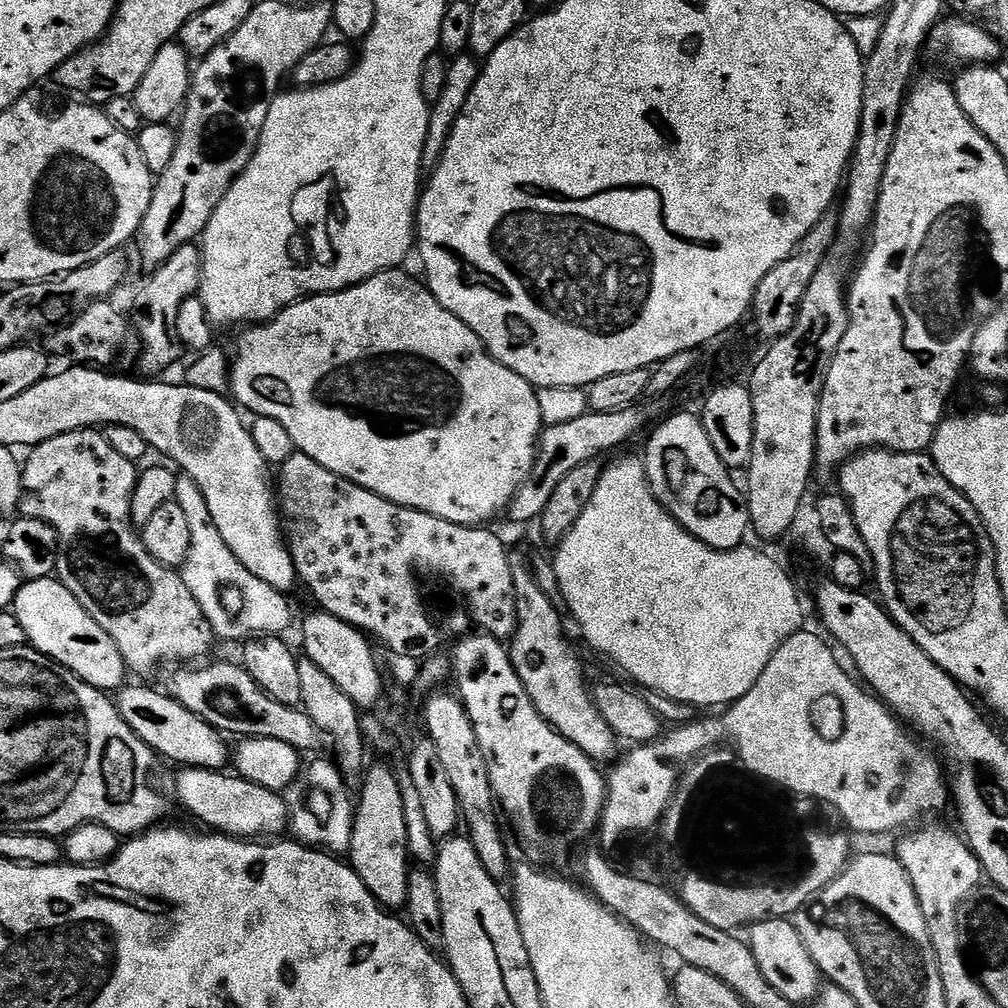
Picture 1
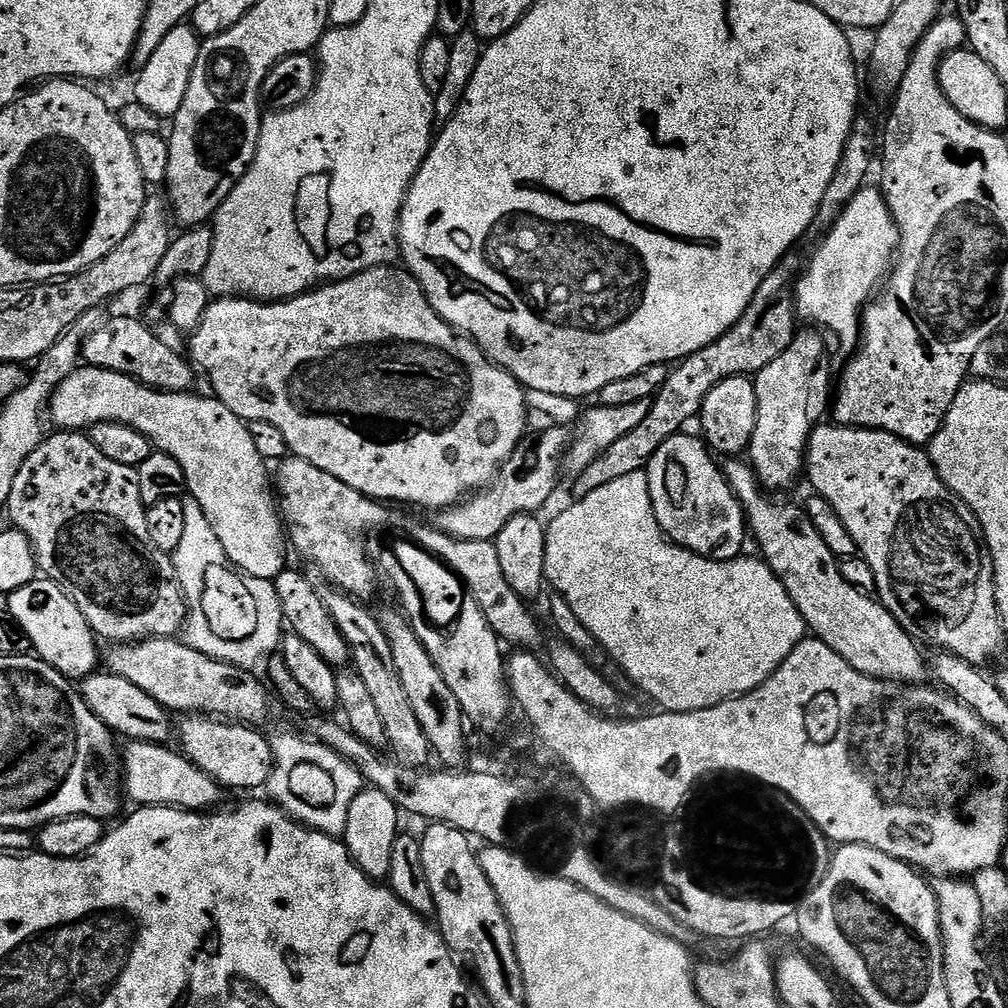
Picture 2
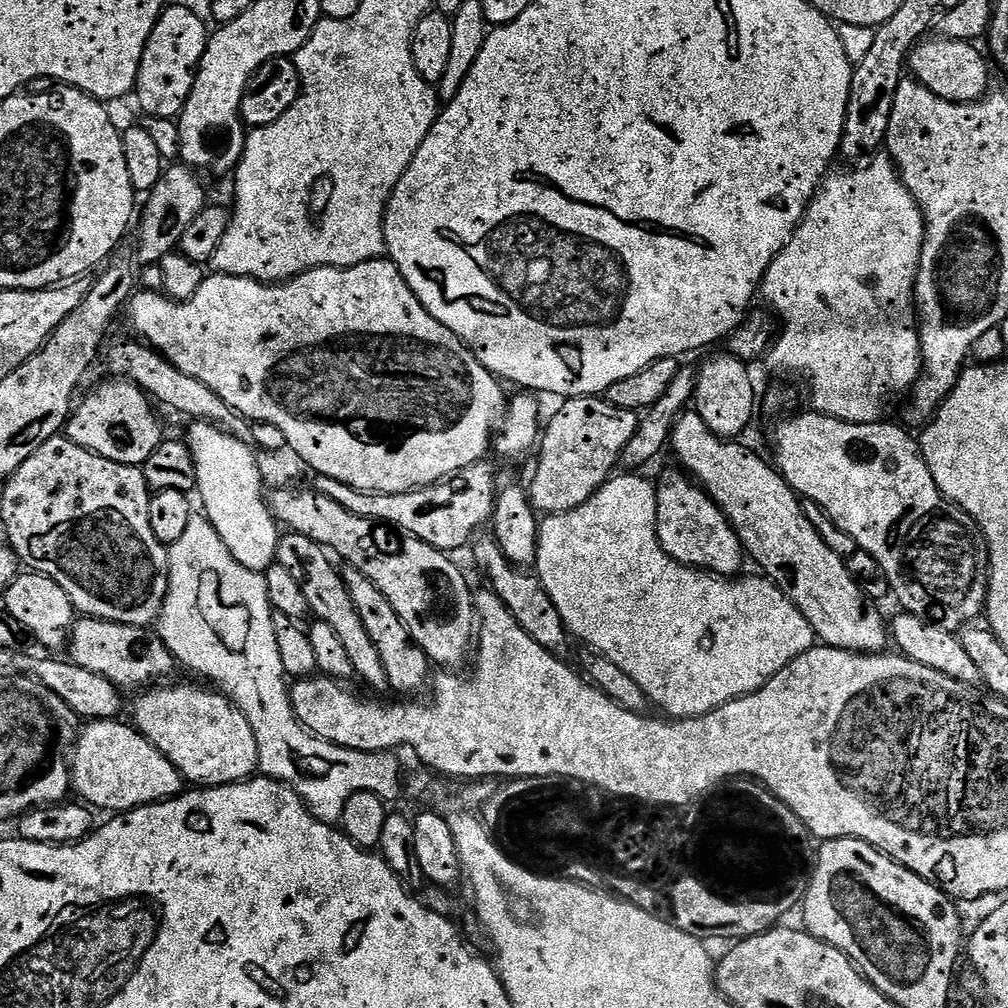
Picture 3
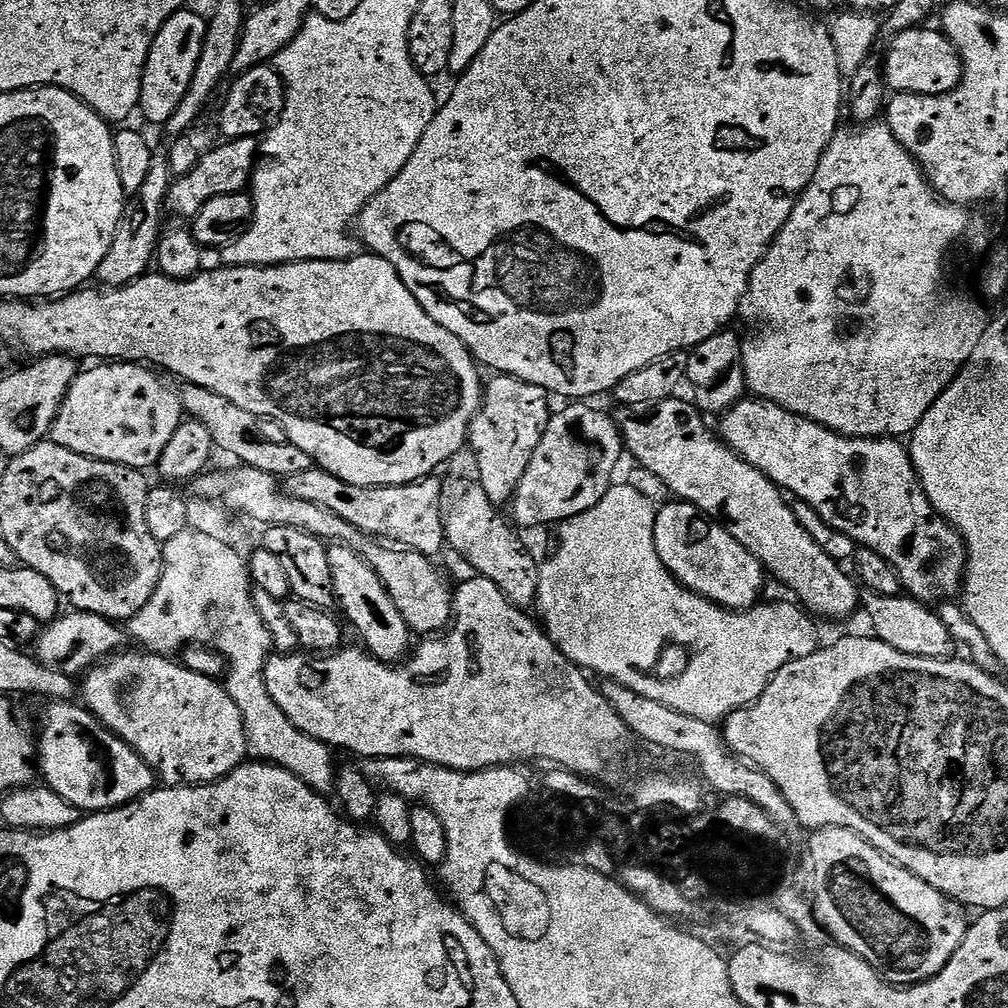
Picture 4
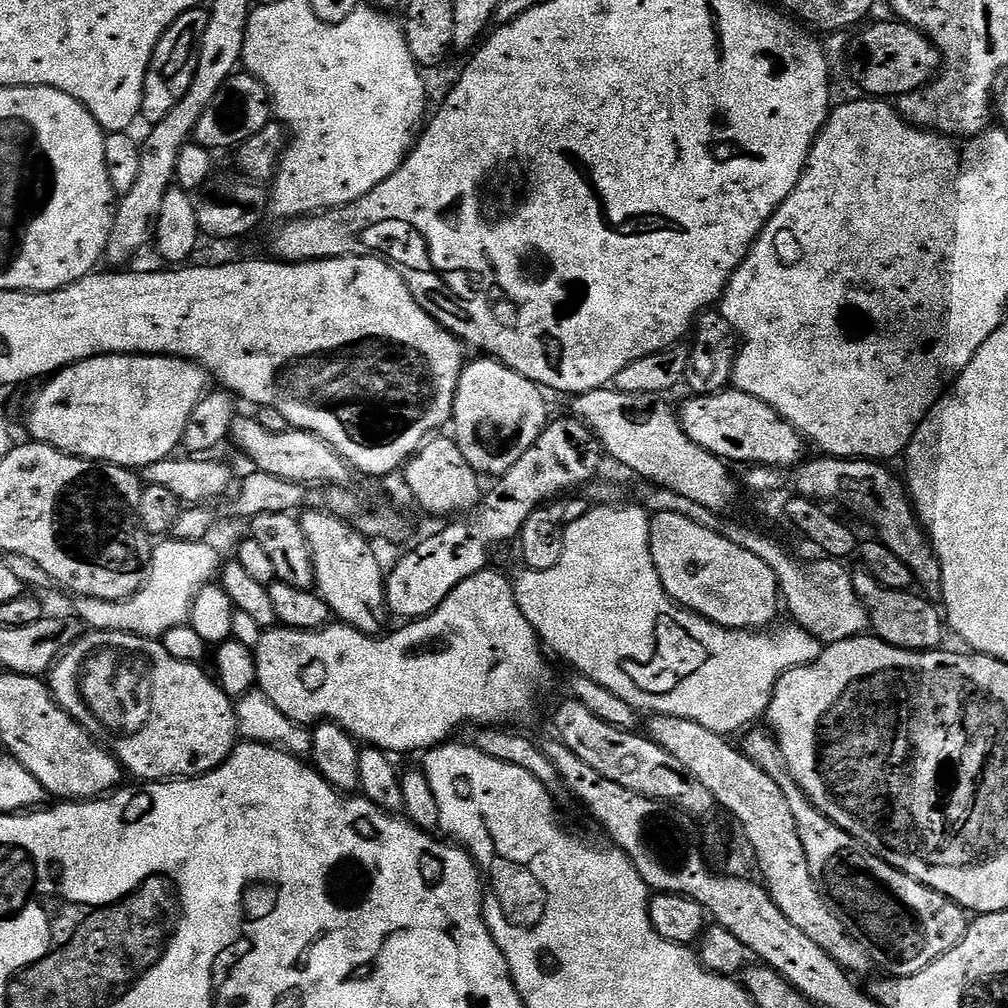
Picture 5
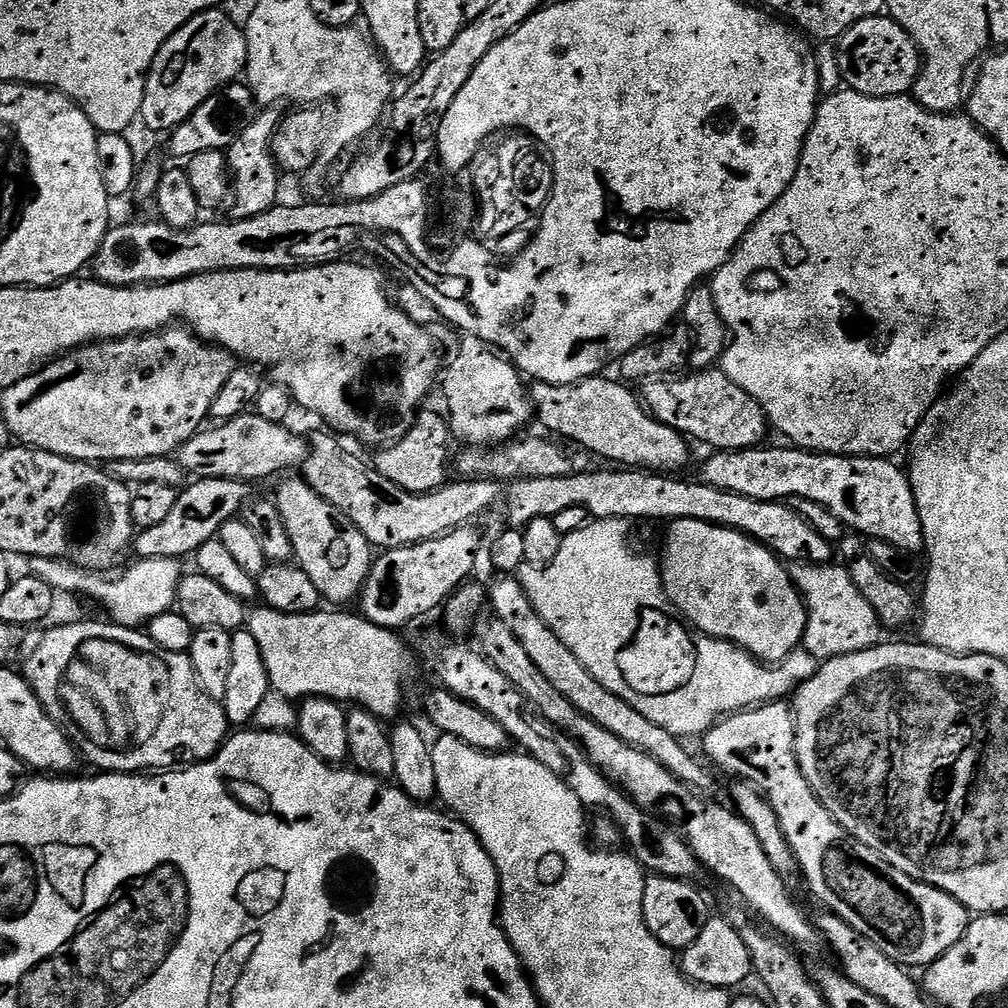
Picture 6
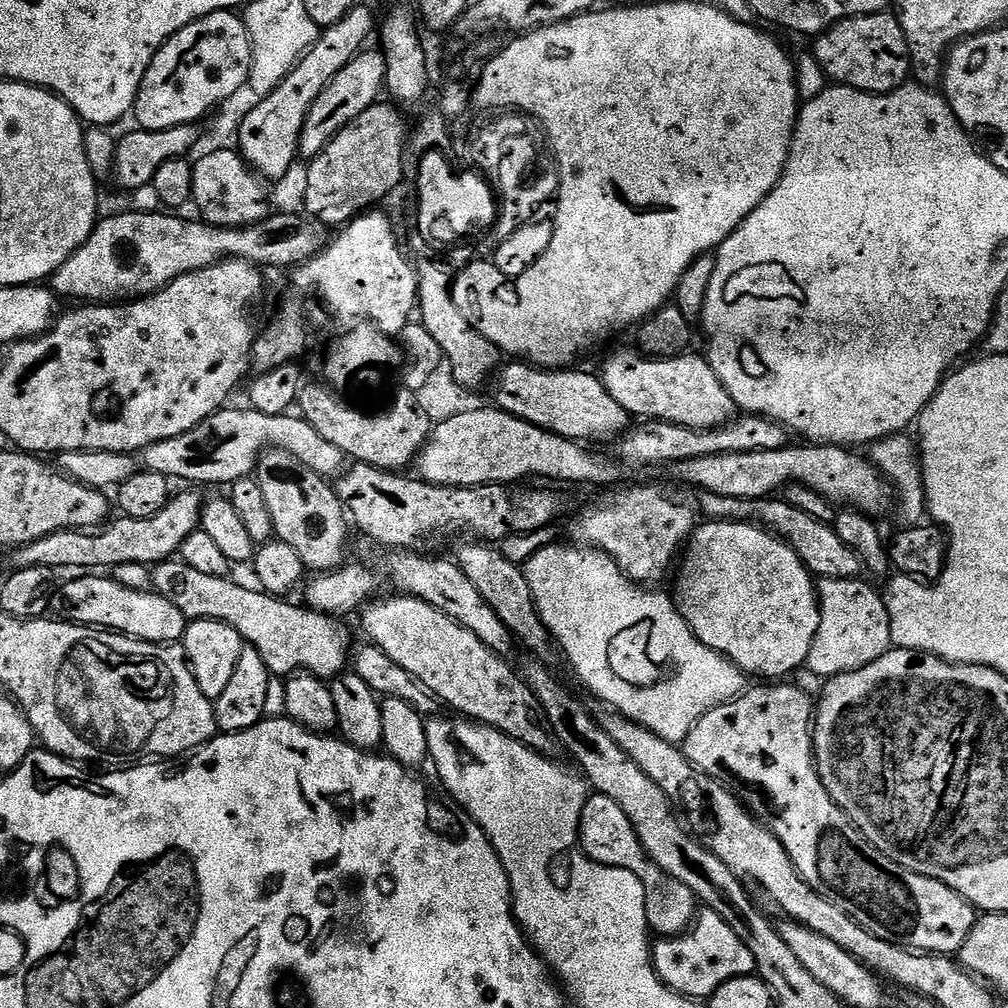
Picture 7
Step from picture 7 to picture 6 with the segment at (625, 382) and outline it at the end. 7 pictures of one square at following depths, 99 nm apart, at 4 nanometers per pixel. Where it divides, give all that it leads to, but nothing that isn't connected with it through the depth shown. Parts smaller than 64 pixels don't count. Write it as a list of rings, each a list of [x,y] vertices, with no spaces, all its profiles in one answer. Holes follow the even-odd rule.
[[[700,370],[696,376],[681,375],[679,378],[661,378],[643,385],[642,400],[649,412],[666,426],[675,428],[681,436],[709,444],[709,449],[721,452],[746,450],[765,443],[764,435],[770,432],[762,406],[746,390],[739,388],[723,370]]]

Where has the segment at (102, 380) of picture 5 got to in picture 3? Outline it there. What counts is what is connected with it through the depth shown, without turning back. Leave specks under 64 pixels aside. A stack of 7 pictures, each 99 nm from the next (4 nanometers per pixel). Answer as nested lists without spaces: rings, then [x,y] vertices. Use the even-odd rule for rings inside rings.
[[[108,378],[105,384],[98,385],[81,404],[79,401],[75,405],[72,415],[68,418],[66,435],[70,442],[82,446],[82,450],[90,450],[102,458],[110,458],[110,462],[142,466],[148,461],[150,454],[154,454],[162,439],[160,420],[156,417],[155,410],[157,411],[148,393],[137,384],[119,378]]]

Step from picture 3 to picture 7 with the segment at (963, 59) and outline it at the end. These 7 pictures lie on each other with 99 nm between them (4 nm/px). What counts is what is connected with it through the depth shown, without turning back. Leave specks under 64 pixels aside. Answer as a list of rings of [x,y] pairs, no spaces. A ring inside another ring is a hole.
[[[887,11],[875,12],[869,16],[850,16],[832,25],[815,41],[814,55],[816,62],[829,81],[846,88],[856,88],[860,92],[887,94],[900,87],[909,79],[912,62],[908,58],[906,34],[902,34],[902,26],[895,15]]]

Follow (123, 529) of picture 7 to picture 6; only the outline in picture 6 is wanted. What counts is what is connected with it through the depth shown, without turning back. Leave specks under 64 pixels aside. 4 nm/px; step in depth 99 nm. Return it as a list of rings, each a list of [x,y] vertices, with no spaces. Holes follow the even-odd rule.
[[[196,478],[191,483],[177,495],[174,507],[163,522],[158,522],[158,526],[141,528],[137,531],[134,537],[134,552],[137,552],[135,555],[139,559],[180,560],[185,558],[184,556],[191,557],[206,541],[217,539],[220,527],[237,519],[253,499],[252,492],[248,489],[251,487],[242,480]]]

